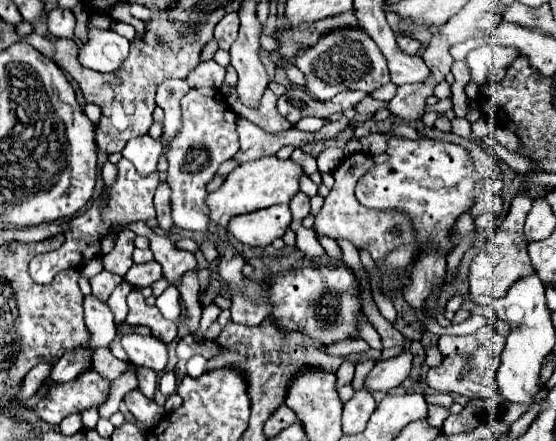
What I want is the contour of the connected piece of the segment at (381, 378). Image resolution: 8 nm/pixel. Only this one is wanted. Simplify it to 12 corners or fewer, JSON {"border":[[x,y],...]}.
{"border":[[412,353],[382,359],[366,377],[370,391],[390,391],[410,375]]}

